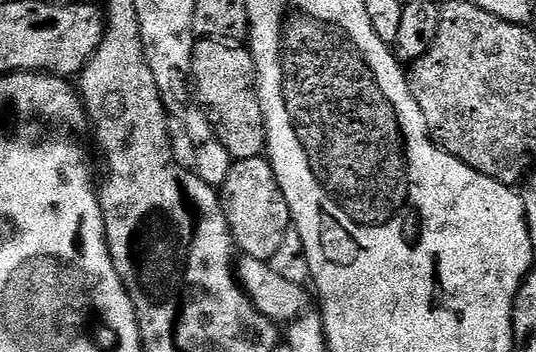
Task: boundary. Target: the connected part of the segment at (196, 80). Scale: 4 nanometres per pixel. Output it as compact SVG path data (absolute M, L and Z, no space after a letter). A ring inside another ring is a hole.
M198 39L189 76L196 101L204 110L214 133L224 143L234 161L263 156L266 147L266 120L258 98L254 60L249 48L242 43L221 39Z

